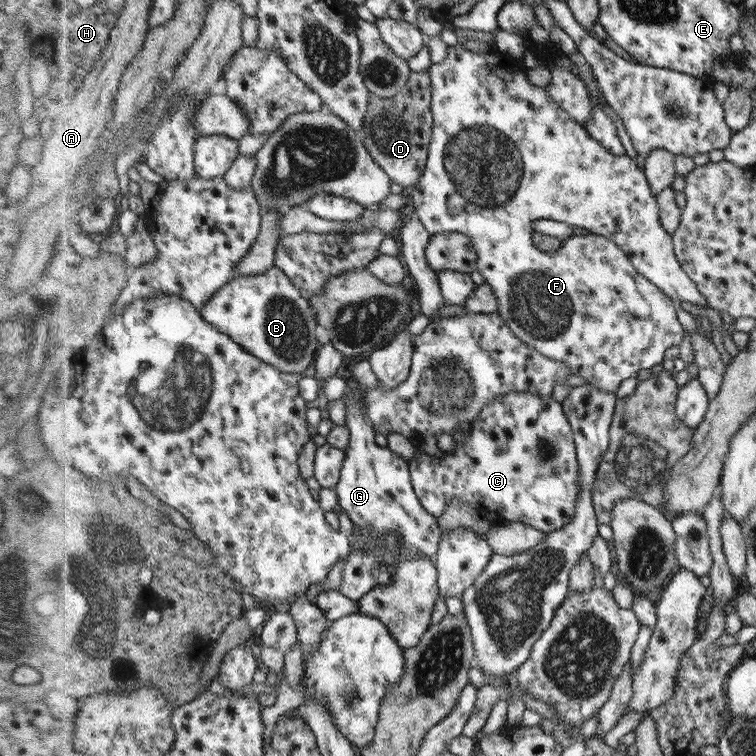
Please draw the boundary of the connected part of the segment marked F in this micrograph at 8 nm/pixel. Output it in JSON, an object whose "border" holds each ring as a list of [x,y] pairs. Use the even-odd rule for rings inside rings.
{"border":[[[461,44],[447,47],[447,55],[440,64],[430,64],[428,71],[431,76],[432,89],[432,142],[428,164],[420,176],[419,182],[412,187],[409,195],[410,207],[414,208],[416,216],[424,224],[424,229],[432,236],[439,233],[458,232],[470,237],[476,250],[476,270],[484,276],[486,283],[494,290],[498,298],[497,314],[507,321],[511,330],[520,340],[548,356],[550,360],[562,362],[568,366],[568,373],[584,378],[590,386],[600,388],[604,392],[615,394],[620,384],[628,378],[641,377],[649,369],[663,362],[668,348],[679,346],[688,332],[684,330],[677,318],[678,302],[691,302],[696,305],[706,305],[703,293],[693,284],[691,277],[684,272],[683,265],[675,256],[674,238],[660,223],[660,207],[657,196],[648,185],[646,174],[638,168],[638,164],[628,155],[616,156],[608,151],[604,144],[591,136],[579,121],[574,120],[566,110],[551,102],[545,88],[533,86],[528,81],[528,68],[516,58],[491,51],[476,53]],[[545,218],[562,221],[572,227],[580,227],[590,231],[586,236],[572,235],[563,240],[562,246],[555,251],[546,253],[535,250],[531,245],[531,234],[535,220]]]}

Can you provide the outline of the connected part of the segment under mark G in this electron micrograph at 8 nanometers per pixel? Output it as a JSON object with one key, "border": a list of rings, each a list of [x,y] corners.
{"border":[[[352,375],[347,382],[350,382],[350,389],[345,391],[342,399],[345,402],[346,413],[346,428],[349,430],[349,444],[345,452],[345,458],[341,464],[341,476],[338,484],[335,487],[338,493],[338,505],[340,511],[345,512],[348,518],[353,522],[353,526],[370,525],[376,529],[386,529],[390,533],[394,533],[402,546],[400,549],[414,549],[426,555],[434,556],[438,550],[438,542],[442,528],[440,528],[437,516],[428,513],[421,505],[419,496],[415,493],[414,484],[411,482],[410,466],[406,460],[400,458],[390,450],[386,445],[380,446],[376,442],[376,430],[373,428],[368,419],[366,419],[366,409],[364,409],[364,389],[360,387],[360,379]]]}

